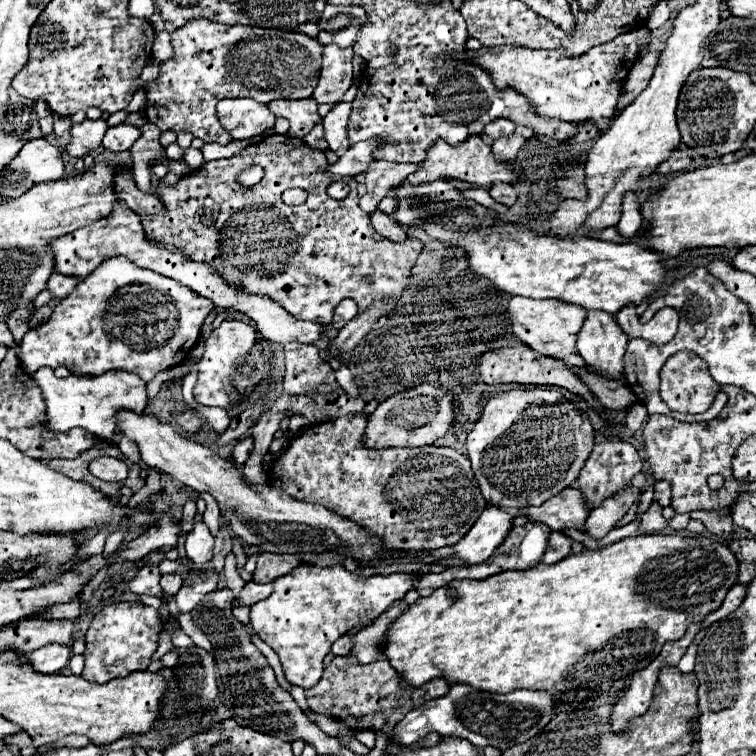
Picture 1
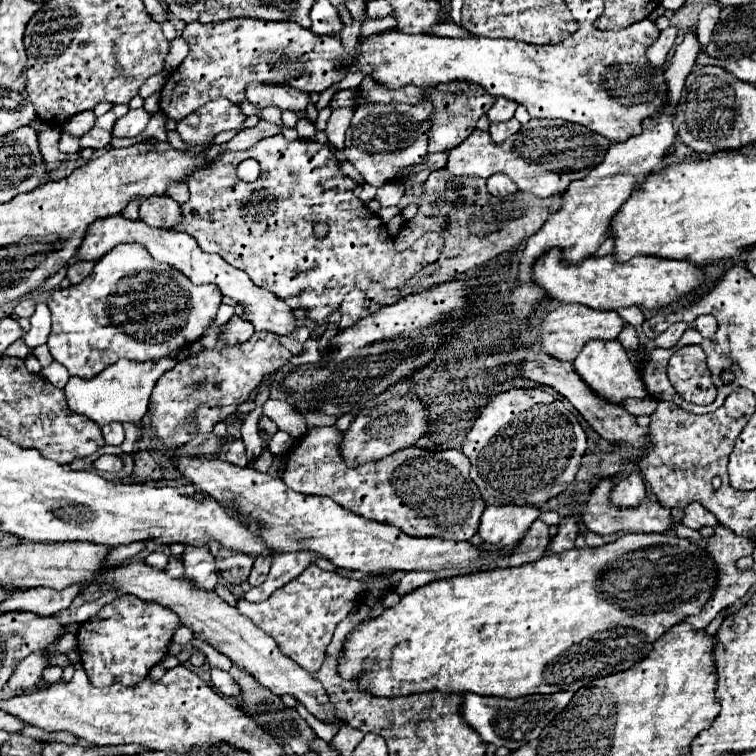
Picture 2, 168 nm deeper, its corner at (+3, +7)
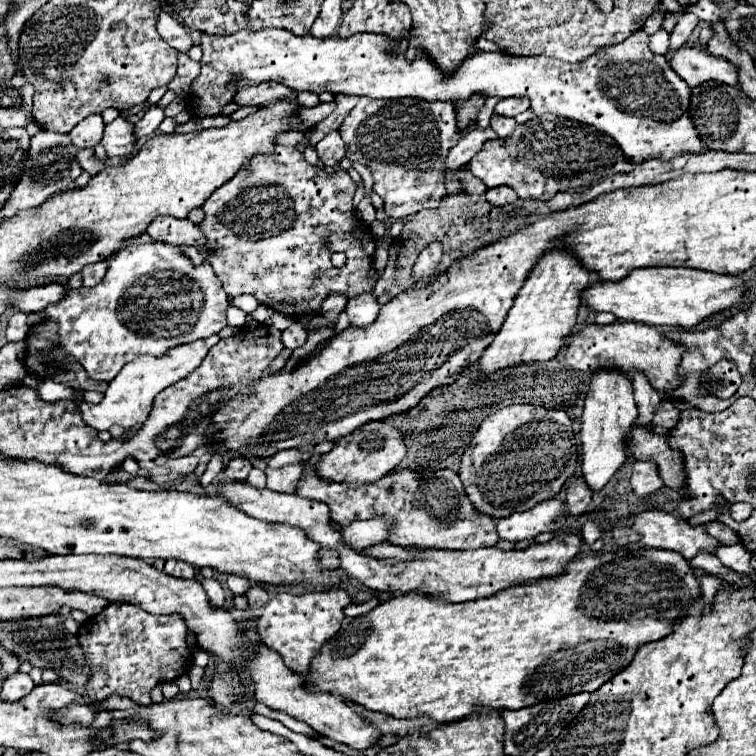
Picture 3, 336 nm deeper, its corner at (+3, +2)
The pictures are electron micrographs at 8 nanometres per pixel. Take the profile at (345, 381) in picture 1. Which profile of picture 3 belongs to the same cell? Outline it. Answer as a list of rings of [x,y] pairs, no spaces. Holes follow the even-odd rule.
[[[372,292],[350,298],[346,306],[346,314],[350,316],[350,322],[354,328],[364,328],[372,324],[378,316],[378,310],[380,310],[380,304]]]

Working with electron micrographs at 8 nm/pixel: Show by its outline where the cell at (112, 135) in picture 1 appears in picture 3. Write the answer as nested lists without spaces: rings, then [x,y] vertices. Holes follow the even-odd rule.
[[[150,106],[146,114],[142,116],[142,120],[136,124],[136,136],[144,138],[144,136],[154,134],[162,120],[164,120],[164,110],[160,106]]]

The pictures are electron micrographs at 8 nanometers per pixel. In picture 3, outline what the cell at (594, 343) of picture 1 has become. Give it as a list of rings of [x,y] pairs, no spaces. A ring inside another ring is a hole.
[[[598,370],[590,380],[590,392],[586,394],[586,404],[580,420],[582,472],[594,492],[600,492],[614,476],[614,472],[626,462],[626,440],[636,416],[638,410],[632,396],[632,382],[616,370]]]

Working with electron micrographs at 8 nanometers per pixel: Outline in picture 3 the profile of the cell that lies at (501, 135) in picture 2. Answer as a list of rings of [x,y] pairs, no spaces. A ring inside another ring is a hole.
[[[492,114],[490,128],[496,130],[500,134],[500,138],[508,138],[512,134],[514,126],[516,126],[516,120],[514,118],[506,118],[506,116],[500,116],[500,114]]]

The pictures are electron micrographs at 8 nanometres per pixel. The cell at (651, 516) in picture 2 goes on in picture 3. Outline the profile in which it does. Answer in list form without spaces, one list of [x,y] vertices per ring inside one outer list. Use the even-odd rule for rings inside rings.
[[[644,510],[640,514],[634,516],[634,530],[642,536],[640,542],[628,546],[628,550],[638,550],[638,548],[662,548],[662,550],[672,550],[672,552],[680,552],[684,556],[684,560],[692,560],[696,554],[700,552],[710,552],[714,554],[718,546],[722,546],[716,538],[712,538],[706,532],[706,526],[692,526],[688,524],[684,518],[672,514],[672,512],[664,512],[664,510]]]

